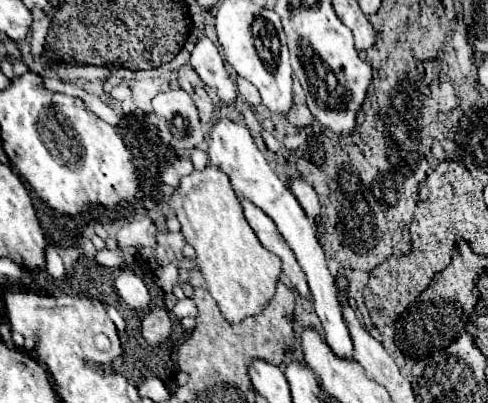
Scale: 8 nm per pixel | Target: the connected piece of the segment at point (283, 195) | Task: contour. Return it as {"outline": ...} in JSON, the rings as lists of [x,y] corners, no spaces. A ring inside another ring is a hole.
{"outline":[[[229,117],[217,119],[217,123],[213,125],[213,129],[209,133],[209,143],[207,145],[209,145],[209,149],[207,149],[209,161],[229,175],[237,197],[249,199],[257,207],[261,207],[275,221],[279,233],[283,235],[287,245],[293,249],[301,269],[307,275],[309,289],[311,289],[313,303],[315,303],[315,311],[317,311],[317,315],[319,315],[319,319],[323,323],[323,335],[325,335],[327,345],[339,357],[353,357],[353,341],[351,341],[349,329],[347,329],[343,313],[341,313],[341,303],[339,303],[339,293],[337,293],[337,287],[335,287],[335,279],[329,273],[325,253],[323,253],[319,241],[315,239],[313,221],[301,209],[301,205],[295,199],[295,195],[281,183],[281,179],[269,167],[267,159],[257,149],[255,141],[253,141],[253,137],[251,137],[251,133],[249,133],[249,129],[245,125],[239,125],[235,121],[231,121]]]}

